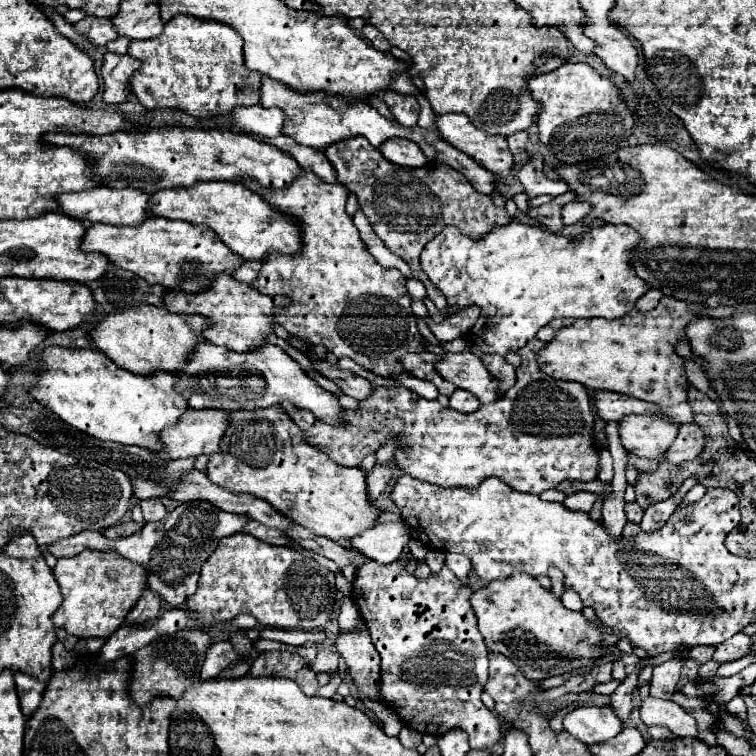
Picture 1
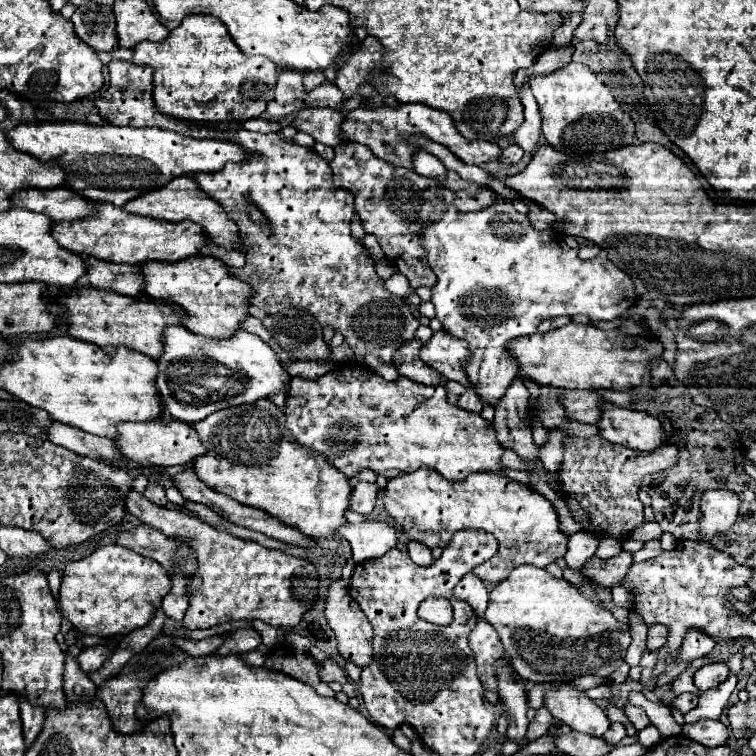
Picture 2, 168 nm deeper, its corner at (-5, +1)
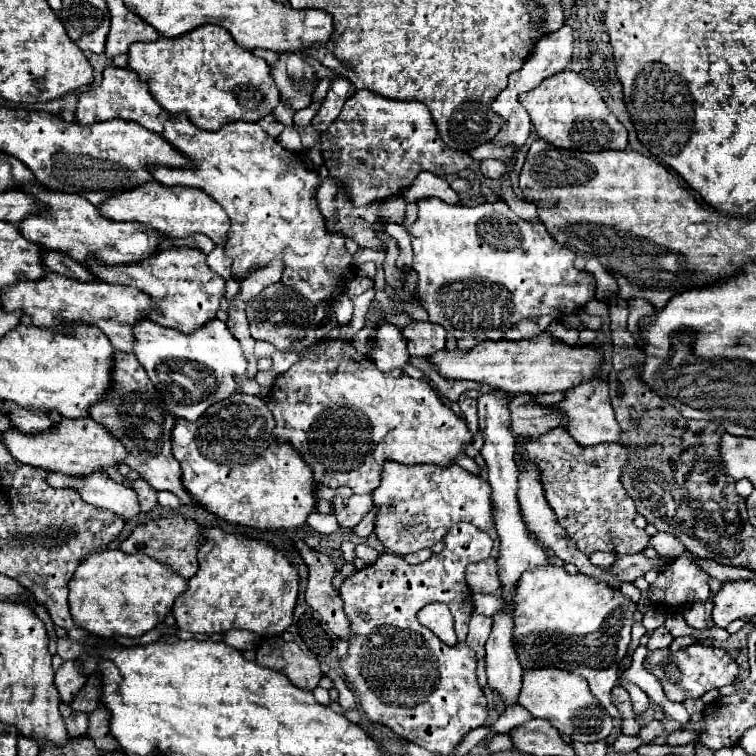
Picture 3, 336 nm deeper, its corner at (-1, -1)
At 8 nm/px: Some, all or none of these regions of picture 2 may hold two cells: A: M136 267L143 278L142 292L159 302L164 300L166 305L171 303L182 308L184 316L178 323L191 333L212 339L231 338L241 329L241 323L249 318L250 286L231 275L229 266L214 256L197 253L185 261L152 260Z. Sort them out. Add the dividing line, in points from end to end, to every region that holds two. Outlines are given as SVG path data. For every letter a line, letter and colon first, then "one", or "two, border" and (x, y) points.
A: one

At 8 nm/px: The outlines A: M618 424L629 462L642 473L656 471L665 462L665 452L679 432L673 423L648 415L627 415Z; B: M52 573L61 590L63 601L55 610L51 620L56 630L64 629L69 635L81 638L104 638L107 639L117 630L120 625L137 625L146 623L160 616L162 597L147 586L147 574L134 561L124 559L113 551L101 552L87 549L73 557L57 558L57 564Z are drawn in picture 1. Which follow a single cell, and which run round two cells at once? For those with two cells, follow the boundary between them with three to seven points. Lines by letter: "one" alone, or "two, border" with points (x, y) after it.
A: two, border (629, 455), (634, 454), (640, 458), (647, 458), (660, 463)
B: two, border (146, 585), (125, 615), (126, 622)

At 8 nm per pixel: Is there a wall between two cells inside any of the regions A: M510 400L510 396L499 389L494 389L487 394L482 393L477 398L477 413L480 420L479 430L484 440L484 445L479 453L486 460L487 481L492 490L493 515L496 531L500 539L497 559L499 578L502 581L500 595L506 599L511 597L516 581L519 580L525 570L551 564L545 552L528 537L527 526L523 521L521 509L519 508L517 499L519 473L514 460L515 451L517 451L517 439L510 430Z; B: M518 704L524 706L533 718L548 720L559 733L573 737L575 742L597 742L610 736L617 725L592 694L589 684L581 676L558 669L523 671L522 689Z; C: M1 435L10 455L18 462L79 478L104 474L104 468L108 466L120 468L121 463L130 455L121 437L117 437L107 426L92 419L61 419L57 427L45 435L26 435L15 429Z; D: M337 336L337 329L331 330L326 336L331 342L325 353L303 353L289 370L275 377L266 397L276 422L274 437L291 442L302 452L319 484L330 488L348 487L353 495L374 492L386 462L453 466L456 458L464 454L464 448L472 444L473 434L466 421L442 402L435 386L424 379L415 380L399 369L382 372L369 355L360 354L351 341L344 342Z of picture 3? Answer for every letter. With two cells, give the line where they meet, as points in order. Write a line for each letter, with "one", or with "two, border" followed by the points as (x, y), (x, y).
A: one
B: one
C: one
D: one

